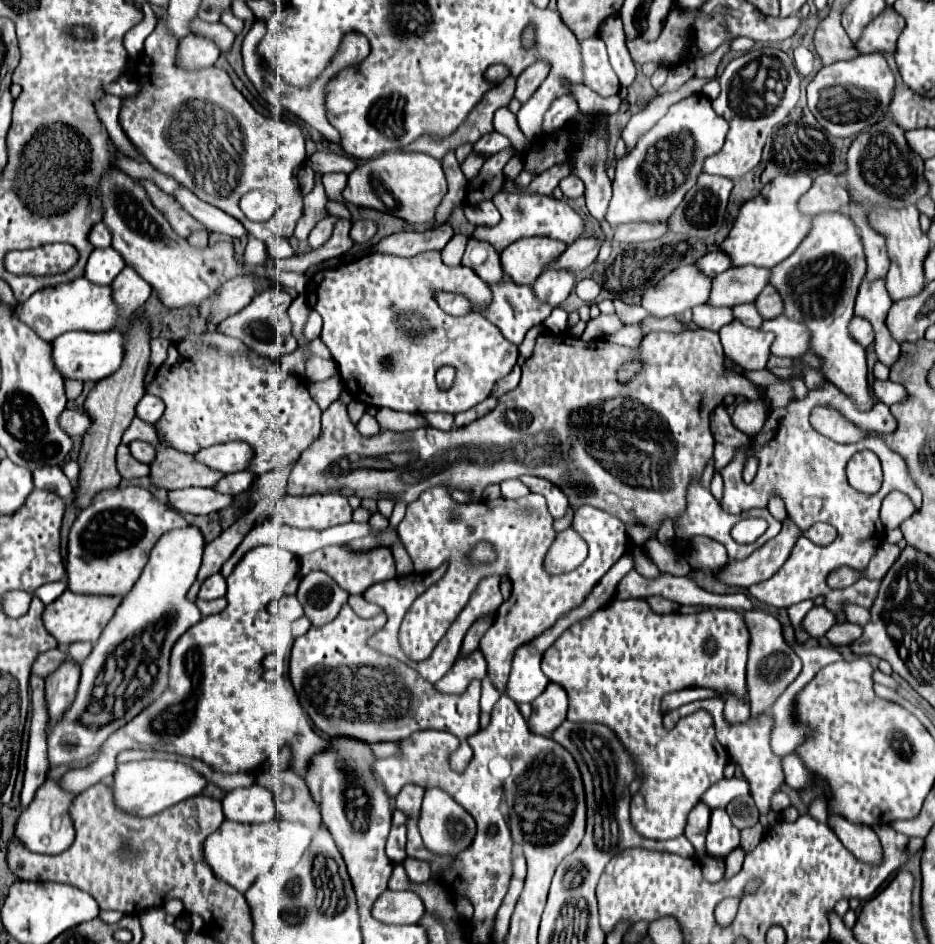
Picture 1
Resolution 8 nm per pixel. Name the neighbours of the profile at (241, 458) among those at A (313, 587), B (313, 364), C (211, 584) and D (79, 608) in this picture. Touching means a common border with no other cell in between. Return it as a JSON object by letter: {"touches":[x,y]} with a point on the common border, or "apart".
{"A":"apart","B":"apart","C":"apart","D":"apart"}

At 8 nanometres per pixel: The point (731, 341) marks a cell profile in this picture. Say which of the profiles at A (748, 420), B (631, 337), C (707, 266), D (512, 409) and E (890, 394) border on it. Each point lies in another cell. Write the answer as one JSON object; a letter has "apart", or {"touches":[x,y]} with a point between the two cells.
{"A":"apart","B":"apart","C":"apart","D":{"touches":[721,343]},"E":"apart"}

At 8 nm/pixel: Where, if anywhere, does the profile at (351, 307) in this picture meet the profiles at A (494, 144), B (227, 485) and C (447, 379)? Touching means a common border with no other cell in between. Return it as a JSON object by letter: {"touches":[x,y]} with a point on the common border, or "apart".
{"A":"apart","B":"apart","C":{"touches":[453,381]}}

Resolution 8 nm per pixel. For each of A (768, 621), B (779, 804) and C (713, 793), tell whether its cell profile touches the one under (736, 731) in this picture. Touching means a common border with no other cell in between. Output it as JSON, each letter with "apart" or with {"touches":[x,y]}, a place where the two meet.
{"A":{"touches":[759,716]},"B":{"touches":[770,799]},"C":{"touches":[748,783]}}

